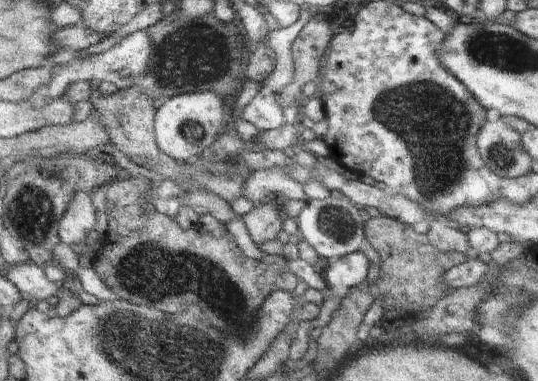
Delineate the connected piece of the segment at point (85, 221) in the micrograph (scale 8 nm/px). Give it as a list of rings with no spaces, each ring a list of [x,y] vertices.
[[[77,192],[61,220],[59,237],[69,247],[84,243],[95,229],[97,214],[89,195]]]

